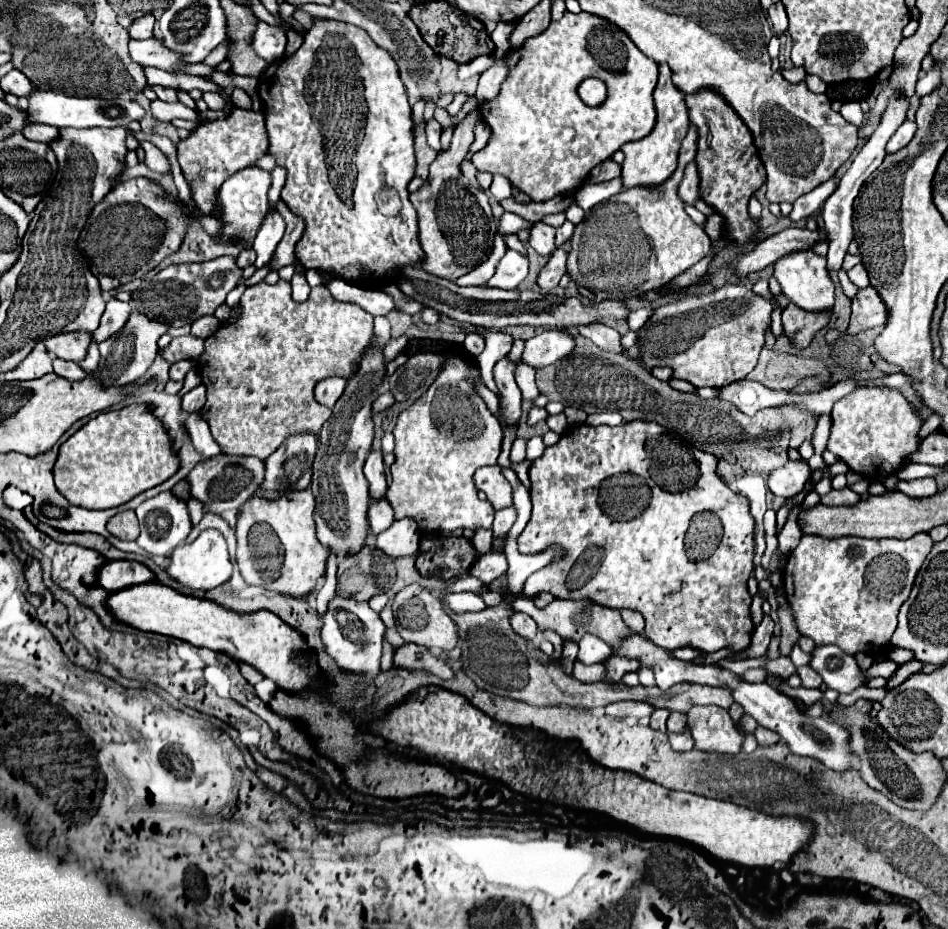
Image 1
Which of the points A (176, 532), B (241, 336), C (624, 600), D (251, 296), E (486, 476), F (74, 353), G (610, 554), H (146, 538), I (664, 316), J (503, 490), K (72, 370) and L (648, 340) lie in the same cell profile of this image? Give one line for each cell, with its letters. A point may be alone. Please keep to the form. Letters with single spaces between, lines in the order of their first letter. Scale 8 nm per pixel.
A H
B D
C G
E J
F
I L
K

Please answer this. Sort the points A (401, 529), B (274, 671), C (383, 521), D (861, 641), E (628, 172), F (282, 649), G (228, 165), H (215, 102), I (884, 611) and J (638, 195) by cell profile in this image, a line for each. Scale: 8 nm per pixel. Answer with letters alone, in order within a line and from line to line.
A
B F
C
D I
E
G
H
J

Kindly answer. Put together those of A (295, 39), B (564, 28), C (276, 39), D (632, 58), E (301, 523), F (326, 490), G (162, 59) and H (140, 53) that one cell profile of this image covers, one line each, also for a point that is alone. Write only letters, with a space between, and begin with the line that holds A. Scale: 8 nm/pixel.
A
B D
C
E
F
G H

